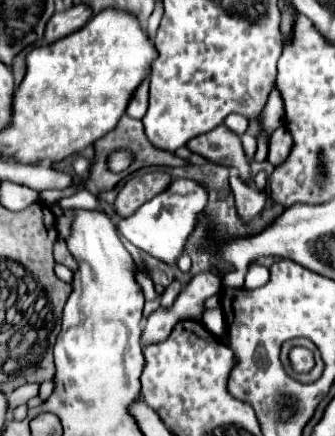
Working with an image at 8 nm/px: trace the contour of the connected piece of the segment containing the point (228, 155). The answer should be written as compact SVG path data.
M219 125L217 129L193 137L193 141L187 143L193 153L203 155L207 161L223 165L223 167L235 167L239 171L239 177L245 183L251 183L251 165L247 155L241 149L239 135L231 133L225 125Z

